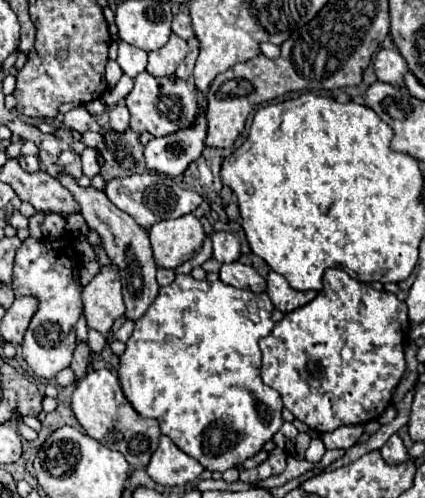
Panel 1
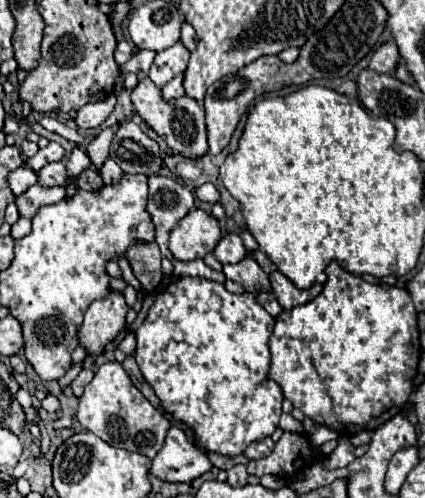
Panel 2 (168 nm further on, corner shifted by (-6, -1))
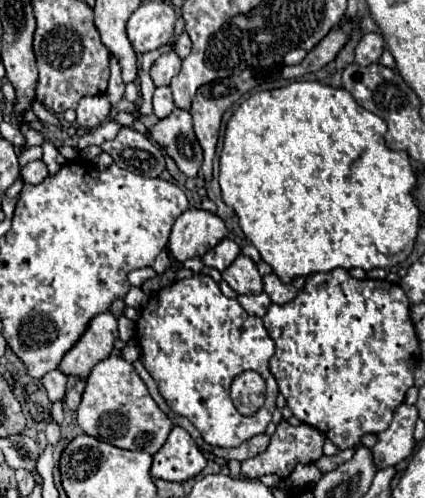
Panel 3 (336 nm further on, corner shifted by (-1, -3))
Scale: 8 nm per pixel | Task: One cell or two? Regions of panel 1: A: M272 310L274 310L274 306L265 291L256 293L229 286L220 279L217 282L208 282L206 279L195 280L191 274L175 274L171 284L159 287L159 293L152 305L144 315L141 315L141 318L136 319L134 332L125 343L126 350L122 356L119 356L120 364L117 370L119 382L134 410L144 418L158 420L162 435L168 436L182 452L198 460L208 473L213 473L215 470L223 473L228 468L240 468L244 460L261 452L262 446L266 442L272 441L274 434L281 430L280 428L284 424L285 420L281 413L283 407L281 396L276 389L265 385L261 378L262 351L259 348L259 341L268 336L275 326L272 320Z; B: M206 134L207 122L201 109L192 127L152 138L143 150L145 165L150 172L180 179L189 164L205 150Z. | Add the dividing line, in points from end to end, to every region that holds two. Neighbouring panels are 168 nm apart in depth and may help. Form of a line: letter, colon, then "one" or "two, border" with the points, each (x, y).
A: one
B: one

